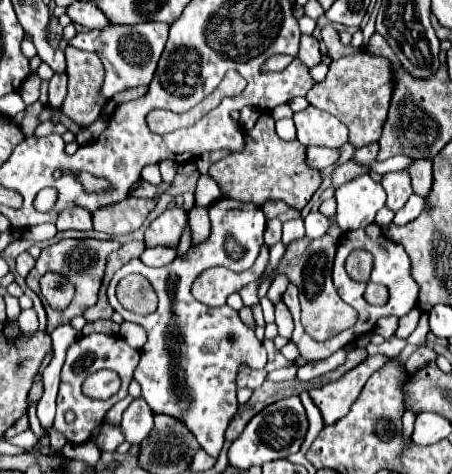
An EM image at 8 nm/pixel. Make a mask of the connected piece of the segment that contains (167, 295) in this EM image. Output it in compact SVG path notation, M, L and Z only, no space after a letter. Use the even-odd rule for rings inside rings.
M219 198L217 202L213 202L209 206L209 218L211 218L211 236L203 244L191 246L183 256L175 258L171 264L167 264L163 268L151 268L151 266L145 266L143 262L137 262L137 260L127 262L119 272L115 272L115 276L113 276L111 284L109 284L107 296L109 296L109 304L113 306L115 312L119 312L129 322L141 324L145 328L145 332L147 332L147 342L141 348L141 362L139 362L139 366L135 370L135 380L141 386L141 398L149 404L149 408L155 414L171 414L171 416L183 418L183 422L195 434L195 438L201 444L201 448L209 456L217 458L221 448L223 448L223 434L227 430L227 424L233 418L233 414L237 412L237 404L239 404L237 398L235 398L235 392L237 392L237 386L235 386L237 370L239 370L241 362L251 364L251 368L263 368L267 364L267 352L263 348L263 342L255 336L255 332L241 322L237 311L233 310L230 306L211 308L211 306L205 306L205 304L197 302L191 296L191 284L193 284L193 280L203 270L207 270L211 266L225 266L225 268L233 270L233 272L249 270L253 266L257 254L259 254L261 244L263 244L265 216L263 216L261 208L255 206L255 204L239 202L239 200L233 200L233 198ZM229 238L233 238L243 248L243 258L231 258L227 254L225 242ZM131 272L143 274L153 284L153 288L155 288L155 292L159 296L159 308L153 314L149 314L149 316L131 314L117 300L115 288L117 288L119 280L123 276L131 274Z

